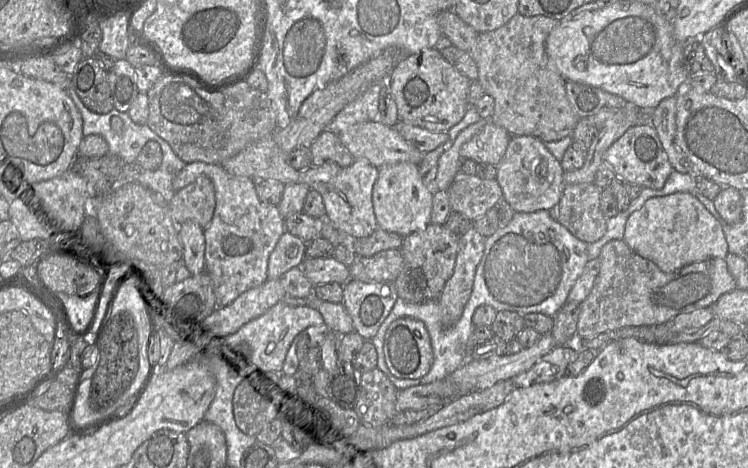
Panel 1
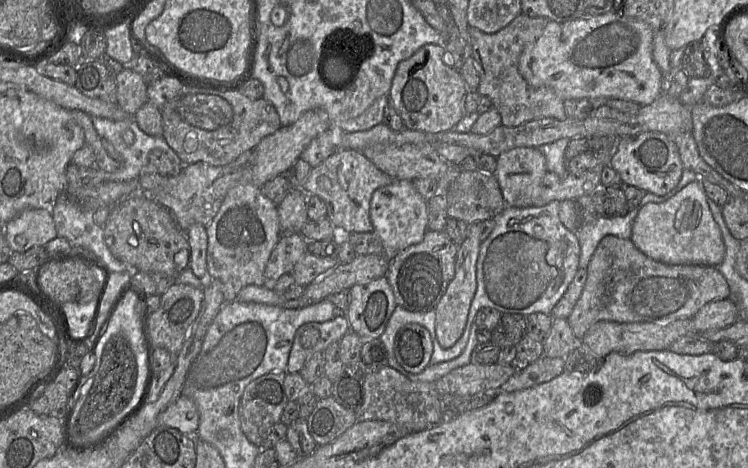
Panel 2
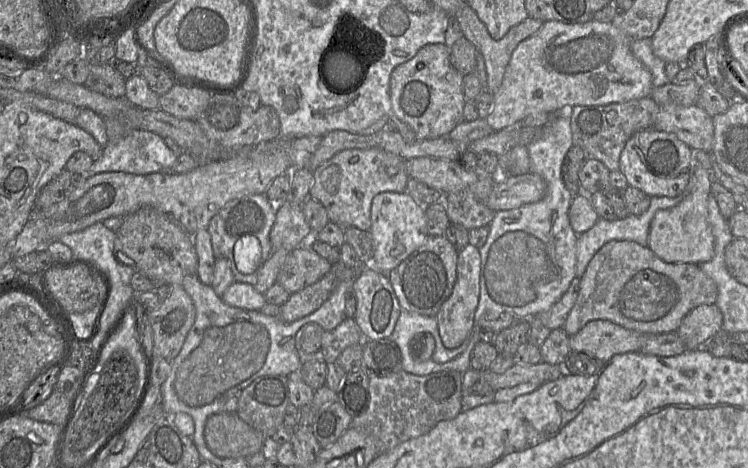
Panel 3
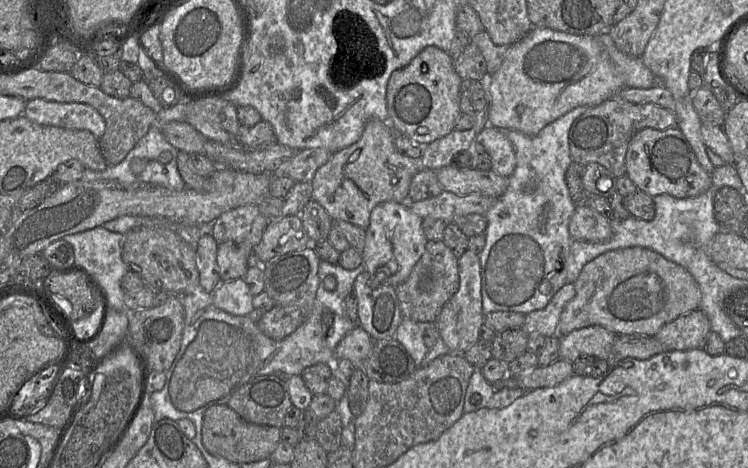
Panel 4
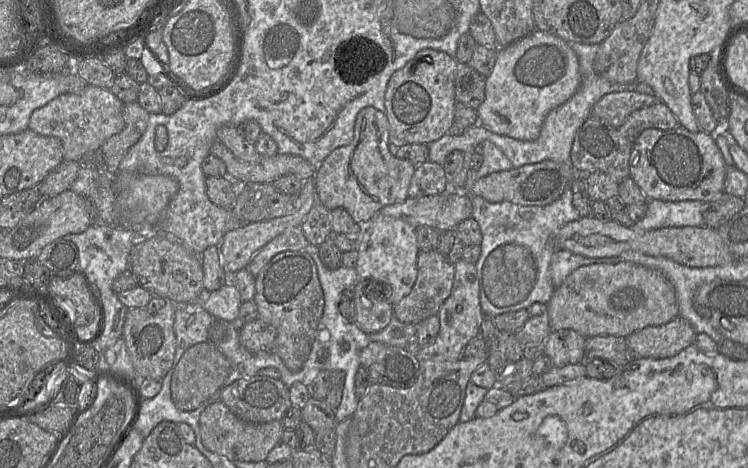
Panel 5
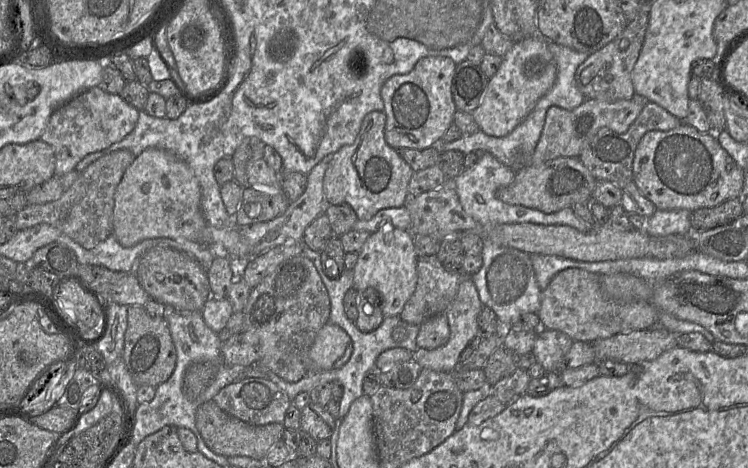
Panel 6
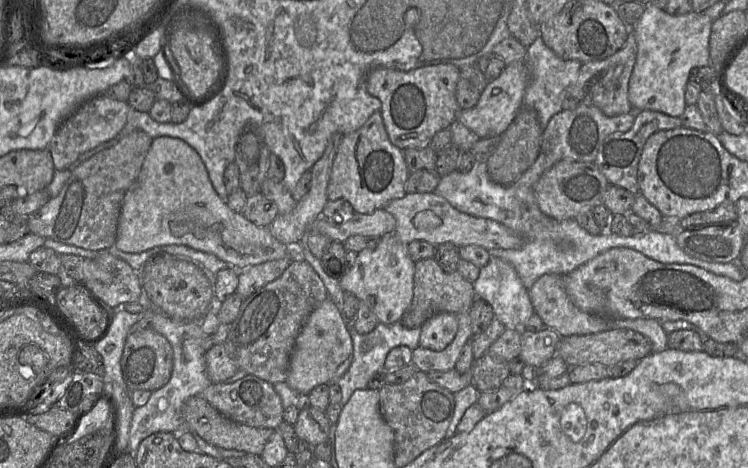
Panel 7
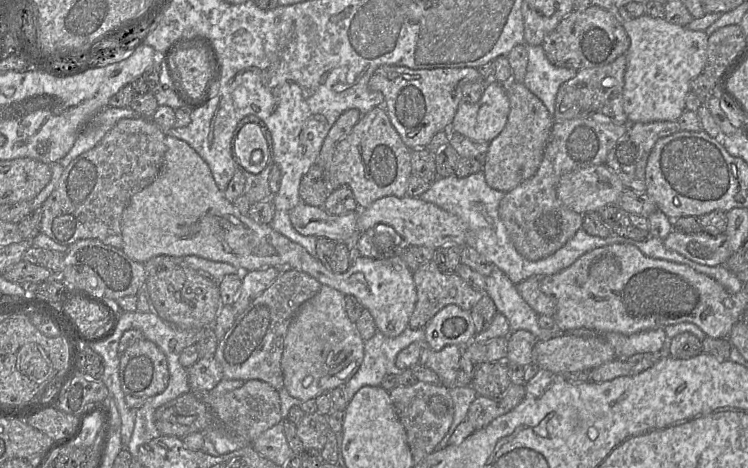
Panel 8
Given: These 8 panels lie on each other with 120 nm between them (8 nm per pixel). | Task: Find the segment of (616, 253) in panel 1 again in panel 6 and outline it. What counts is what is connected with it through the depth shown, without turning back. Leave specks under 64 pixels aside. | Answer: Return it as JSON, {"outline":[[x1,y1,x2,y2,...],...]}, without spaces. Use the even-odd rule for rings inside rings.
{"outline":[[568,268,557,273,541,292,541,307,537,313,541,327,567,334,574,342,593,343,619,333,644,330,659,324,659,311,650,302,618,302,607,297,600,286,600,275]]}

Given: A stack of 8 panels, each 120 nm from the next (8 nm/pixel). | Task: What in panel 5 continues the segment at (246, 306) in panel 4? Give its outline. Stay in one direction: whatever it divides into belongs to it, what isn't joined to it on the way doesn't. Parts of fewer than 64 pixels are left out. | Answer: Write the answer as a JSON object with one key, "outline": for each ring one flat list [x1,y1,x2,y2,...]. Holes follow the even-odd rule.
{"outline":[[232,282,200,299,204,309,211,315,228,322,238,318,242,304,240,293]]}

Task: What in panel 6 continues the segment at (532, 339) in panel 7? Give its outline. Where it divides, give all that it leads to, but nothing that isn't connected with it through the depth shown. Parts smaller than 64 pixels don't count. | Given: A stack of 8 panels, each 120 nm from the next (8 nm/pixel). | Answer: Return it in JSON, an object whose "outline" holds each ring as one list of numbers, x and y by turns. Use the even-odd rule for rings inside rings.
{"outline":[[540,328,536,332,532,353,546,372,560,373,564,368,565,356,573,342,563,332]]}

